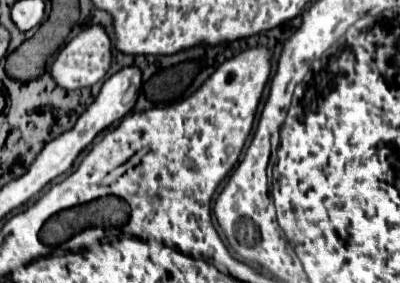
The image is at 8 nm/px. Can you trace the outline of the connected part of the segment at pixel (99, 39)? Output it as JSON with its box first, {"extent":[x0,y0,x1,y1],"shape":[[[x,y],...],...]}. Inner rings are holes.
{"extent":[48,27,112,91],"shape":[[[102,27],[82,29],[72,41],[68,41],[58,51],[58,55],[54,57],[54,61],[48,67],[48,73],[52,75],[54,83],[66,91],[90,87],[90,85],[98,83],[100,79],[104,79],[104,75],[110,67],[110,51],[112,51],[112,43],[110,43],[110,37],[106,35],[106,31]]]}

